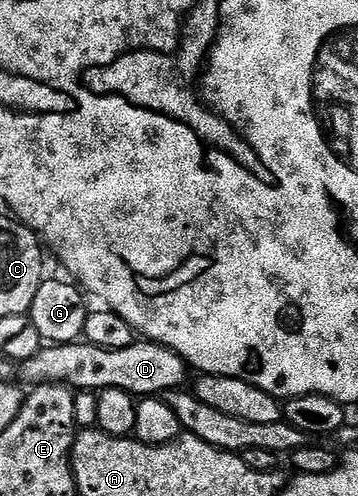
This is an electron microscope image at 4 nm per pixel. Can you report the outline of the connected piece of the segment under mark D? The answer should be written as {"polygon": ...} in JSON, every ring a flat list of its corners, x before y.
{"polygon":[[87,341,53,343,41,346,34,357,19,364,19,382,24,385,62,383,76,391,101,392,106,389,122,389,137,397,160,397,166,391,185,386,190,374,188,363,169,347,151,341,137,341,126,349,102,349]]}

